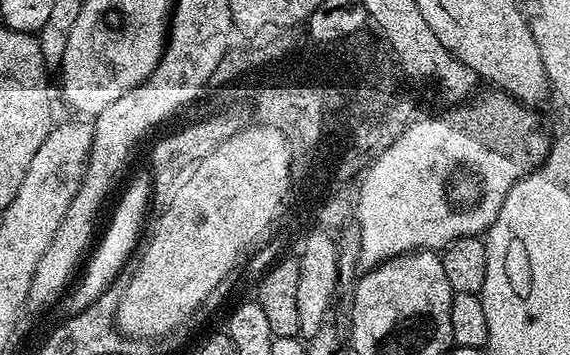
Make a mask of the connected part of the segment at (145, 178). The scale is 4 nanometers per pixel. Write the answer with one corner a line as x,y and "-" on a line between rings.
142,165
136,168
132,177
123,191
105,229
102,237
99,236
85,267
83,268
82,279
77,280
77,283
64,294
60,295
57,301
53,304
54,313
57,320
70,319
72,316
79,315
80,312
86,311
94,302
105,293
107,288
113,284
114,280
123,272
123,267
135,249
142,229
146,223
148,215
148,207
152,205
153,200
154,179
153,172
149,166

